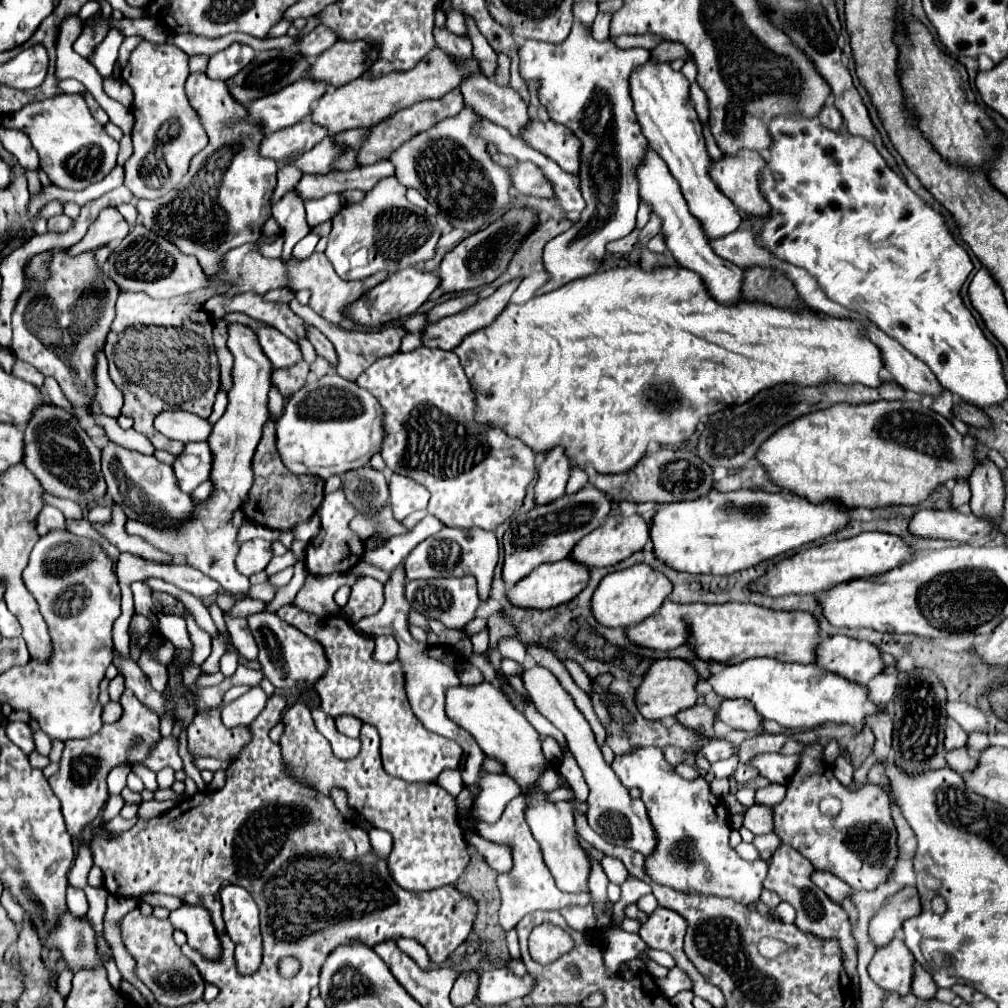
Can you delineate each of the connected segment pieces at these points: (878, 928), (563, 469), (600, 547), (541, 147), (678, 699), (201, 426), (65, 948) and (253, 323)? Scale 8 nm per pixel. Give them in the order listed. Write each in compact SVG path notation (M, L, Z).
M906 886L898 890L894 896L888 898L888 904L880 908L876 916L872 916L868 926L870 940L876 944L876 948L890 944L896 932L902 928L902 922L916 916L918 912L920 912L920 898L916 886Z
M554 448L546 454L538 478L534 484L534 502L536 506L552 504L552 500L558 500L564 496L564 486L570 476L570 462L562 448Z
M632 514L628 518L622 516L610 516L600 528L592 530L588 536L584 536L584 540L580 540L580 544L576 544L576 548L572 548L570 558L576 560L578 564L584 564L588 570L594 568L606 568L606 566L614 566L622 560L626 560L628 556L632 556L634 552L642 550L648 542L648 524L644 522L642 516Z
M532 120L524 130L524 142L552 158L564 172L580 172L580 142L572 136L570 128L554 124L552 120Z
M678 658L654 660L634 694L638 712L648 720L664 720L664 718L676 716L680 710L686 710L696 704L696 698L698 698L698 694L694 690L696 682L698 682L698 676L696 676L694 668L690 664L686 664L684 660L678 660Z
M182 410L162 412L158 418L155 418L154 427L164 436L180 440L184 444L208 440L208 436L212 434L212 424L208 420L202 420Z
M66 914L60 920L56 932L52 932L52 936L48 938L48 946L60 948L62 960L74 972L102 964L102 958L96 952L94 930L90 928L86 918L74 918L72 914Z
M228 312L222 316L222 320L228 324L232 320L236 320L236 322L250 326L256 332L260 346L262 346L264 354L268 356L268 360L272 362L274 368L288 368L288 366L302 362L300 346L294 340L288 340L288 336L284 336L280 330L272 328L270 324L264 324L262 320L256 320L252 316L244 316L240 312Z

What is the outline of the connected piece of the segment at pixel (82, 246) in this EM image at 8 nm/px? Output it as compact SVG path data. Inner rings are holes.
M110 206L100 212L96 222L88 228L86 236L76 246L70 246L70 256L78 256L84 250L90 250L90 248L114 242L114 240L122 240L126 234L128 234L126 220L116 208Z

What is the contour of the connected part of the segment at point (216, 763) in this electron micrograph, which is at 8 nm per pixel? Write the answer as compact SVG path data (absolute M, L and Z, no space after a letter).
M199 757L195 759L195 765L200 771L210 770L216 772L218 770L226 770L230 766L230 762L211 757Z

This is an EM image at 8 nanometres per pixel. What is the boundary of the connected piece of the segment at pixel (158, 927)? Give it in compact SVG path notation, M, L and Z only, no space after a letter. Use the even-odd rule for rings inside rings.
M138 908L128 912L120 922L122 942L128 950L128 954L136 960L136 976L152 990L158 1004L162 1006L184 1006L188 1002L196 1002L204 994L204 980L194 966L192 960L188 960L180 946L174 942L172 934L174 928L170 920L158 920L154 916L144 916Z

